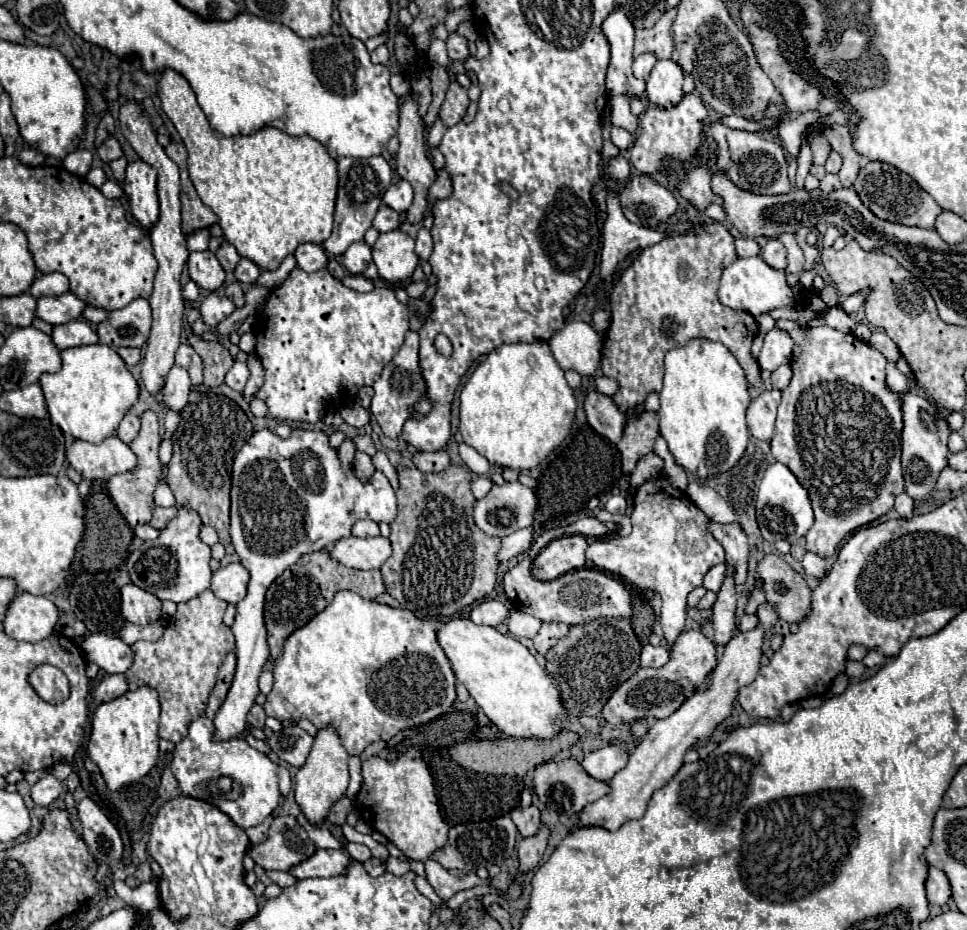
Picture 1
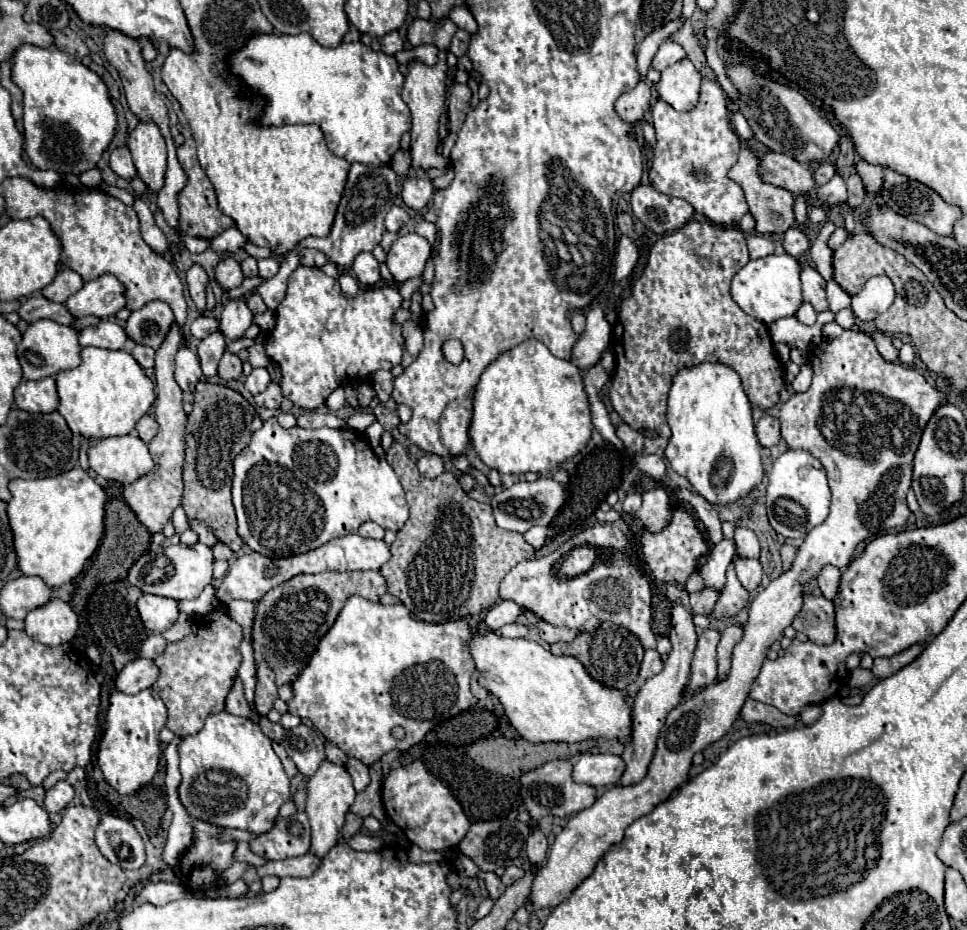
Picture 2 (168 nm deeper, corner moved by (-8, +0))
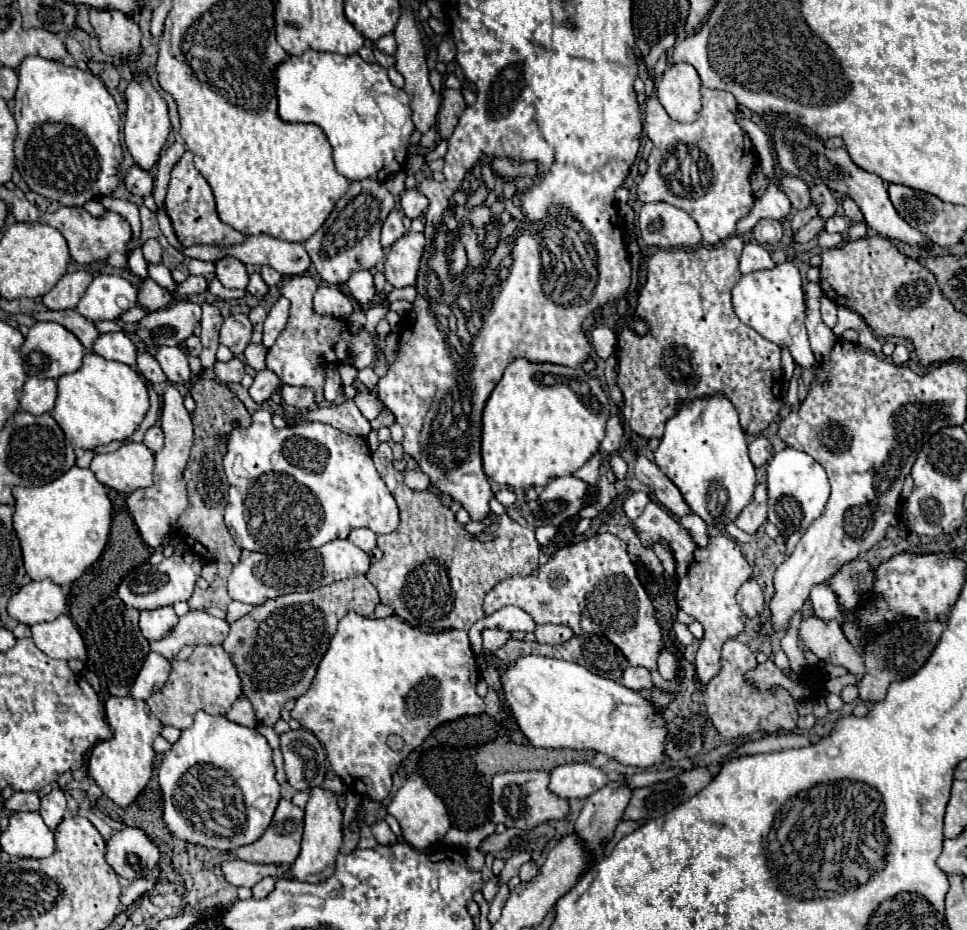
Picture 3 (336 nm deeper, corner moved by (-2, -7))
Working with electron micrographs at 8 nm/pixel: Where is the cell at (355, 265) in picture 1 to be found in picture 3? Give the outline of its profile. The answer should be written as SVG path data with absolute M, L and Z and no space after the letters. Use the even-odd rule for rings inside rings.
M366 269L354 271L354 273L350 275L350 279L346 281L346 285L350 287L352 297L354 297L360 305L366 305L366 303L370 303L370 301L376 297L376 289L374 289L372 273L366 271Z

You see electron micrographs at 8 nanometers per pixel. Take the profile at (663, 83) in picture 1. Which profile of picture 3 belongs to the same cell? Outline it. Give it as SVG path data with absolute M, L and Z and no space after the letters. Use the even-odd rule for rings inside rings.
M688 63L666 67L656 83L656 93L666 113L682 123L692 123L700 113L700 77Z

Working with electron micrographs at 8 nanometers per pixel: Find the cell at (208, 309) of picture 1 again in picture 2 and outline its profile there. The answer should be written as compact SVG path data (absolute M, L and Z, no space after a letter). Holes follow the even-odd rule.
M242 298L238 300L230 300L224 310L222 310L222 318L220 318L220 330L224 332L226 338L236 340L242 338L244 332L250 328L254 320L254 314L250 312L250 308L246 306L246 302Z

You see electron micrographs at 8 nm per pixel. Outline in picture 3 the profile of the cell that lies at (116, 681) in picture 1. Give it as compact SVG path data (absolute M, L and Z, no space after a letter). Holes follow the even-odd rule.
M148 653L142 671L134 679L134 685L130 687L130 697L134 699L148 699L152 693L162 689L170 673L170 663L158 653Z

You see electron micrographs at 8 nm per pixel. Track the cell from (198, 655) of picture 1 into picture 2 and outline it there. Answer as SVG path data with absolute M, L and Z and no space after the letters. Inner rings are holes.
M218 608L204 618L204 628L200 626L200 630L192 630L180 642L170 642L164 654L154 658L160 668L160 676L154 682L152 690L158 692L166 704L166 726L174 734L182 738L188 734L198 734L208 714L218 714L224 710L224 700L234 684L242 660L240 640L242 628L224 610Z

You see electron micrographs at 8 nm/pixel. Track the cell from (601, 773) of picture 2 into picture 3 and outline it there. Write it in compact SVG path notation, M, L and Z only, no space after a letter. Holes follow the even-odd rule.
M590 763L560 765L550 773L550 791L564 799L586 799L608 783L608 775Z

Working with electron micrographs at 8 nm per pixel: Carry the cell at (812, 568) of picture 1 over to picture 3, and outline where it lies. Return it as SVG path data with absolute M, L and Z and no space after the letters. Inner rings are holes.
M820 583L812 589L810 601L814 607L814 613L822 619L840 619L840 605L838 605L838 595L834 589L830 589L828 583Z

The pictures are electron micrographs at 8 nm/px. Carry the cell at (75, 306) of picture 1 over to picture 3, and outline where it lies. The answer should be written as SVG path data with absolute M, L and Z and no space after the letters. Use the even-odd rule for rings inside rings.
M100 273L88 285L74 311L88 321L114 321L136 305L136 287L122 275Z

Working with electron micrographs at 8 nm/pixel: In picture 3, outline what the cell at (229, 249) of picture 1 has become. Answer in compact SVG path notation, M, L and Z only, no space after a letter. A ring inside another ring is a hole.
M250 273L250 283L246 287L246 291L258 299L262 299L268 293L268 285L262 281L262 277L258 273Z

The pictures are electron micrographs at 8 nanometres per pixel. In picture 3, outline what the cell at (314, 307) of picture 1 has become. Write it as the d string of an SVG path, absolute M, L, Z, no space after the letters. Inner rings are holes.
M294 277L282 285L282 295L290 301L290 317L282 333L278 335L276 343L268 349L266 367L274 371L282 385L306 385L314 391L316 403L324 401L324 365L344 363L350 355L350 361L356 369L374 367L378 363L380 347L376 345L376 335L370 333L366 327L358 333L352 333L348 323L332 317L320 315L314 311L314 293L318 283L312 277Z

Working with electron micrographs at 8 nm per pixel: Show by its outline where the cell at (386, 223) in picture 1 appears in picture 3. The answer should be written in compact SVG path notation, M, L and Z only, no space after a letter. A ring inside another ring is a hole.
M394 209L388 219L382 225L382 245L390 247L392 243L396 243L400 237L404 235L404 225L402 225L402 213L398 209Z

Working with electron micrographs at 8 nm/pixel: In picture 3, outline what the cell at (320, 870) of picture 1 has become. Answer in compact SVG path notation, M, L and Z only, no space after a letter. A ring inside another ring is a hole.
M240 859L222 861L220 869L226 881L236 887L254 887L264 877L282 877L286 873L280 865L256 865Z

